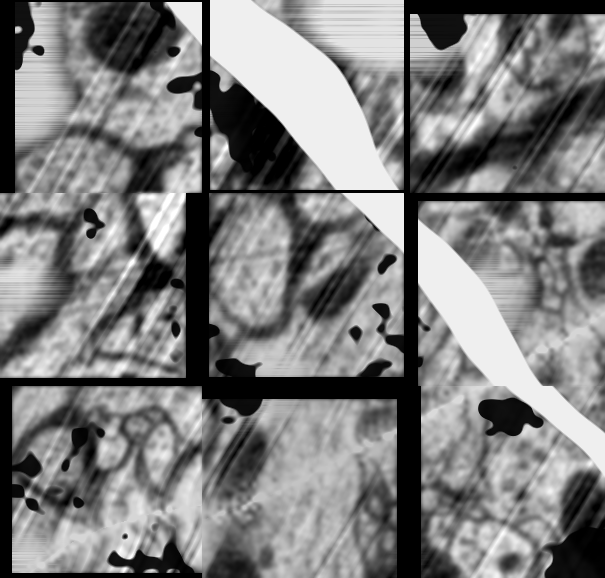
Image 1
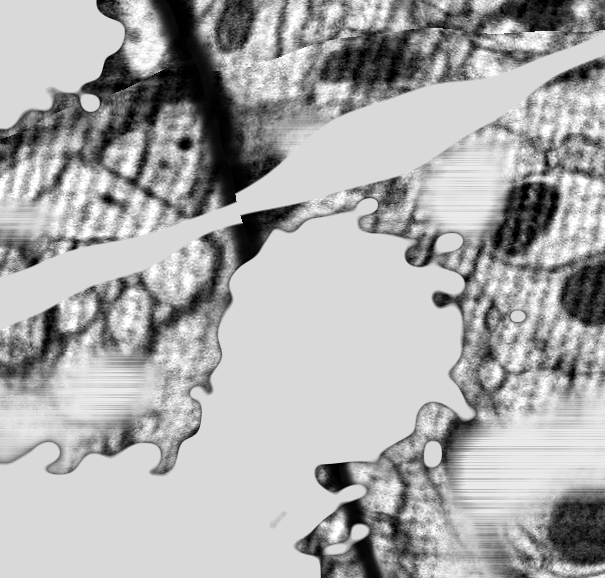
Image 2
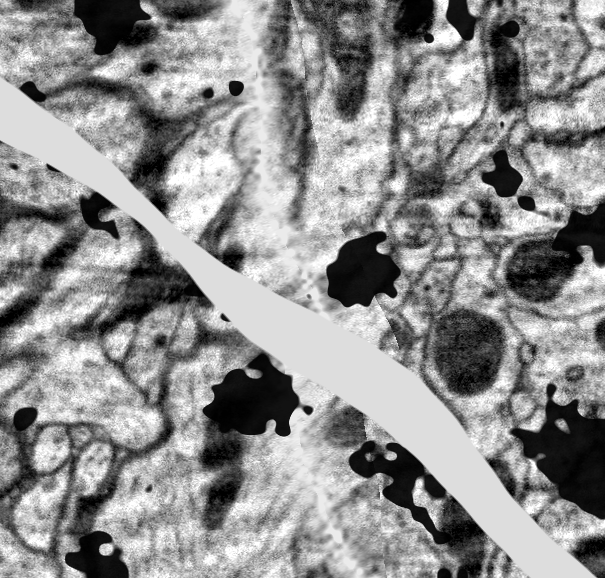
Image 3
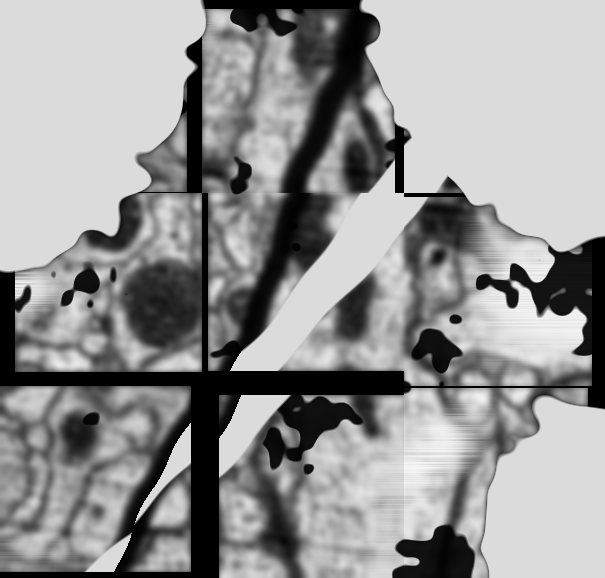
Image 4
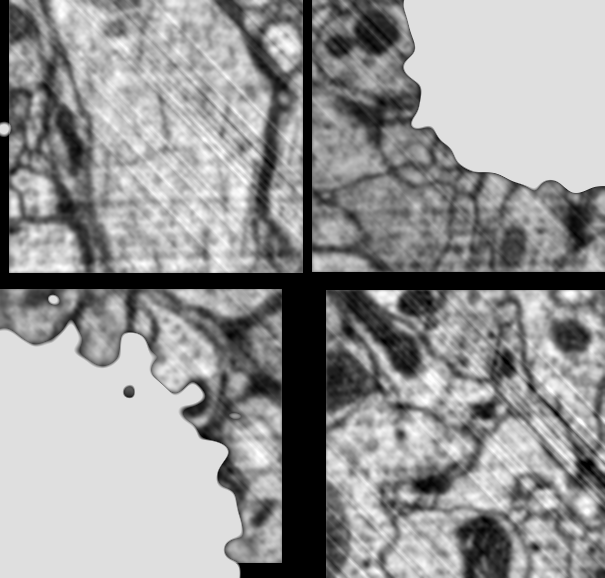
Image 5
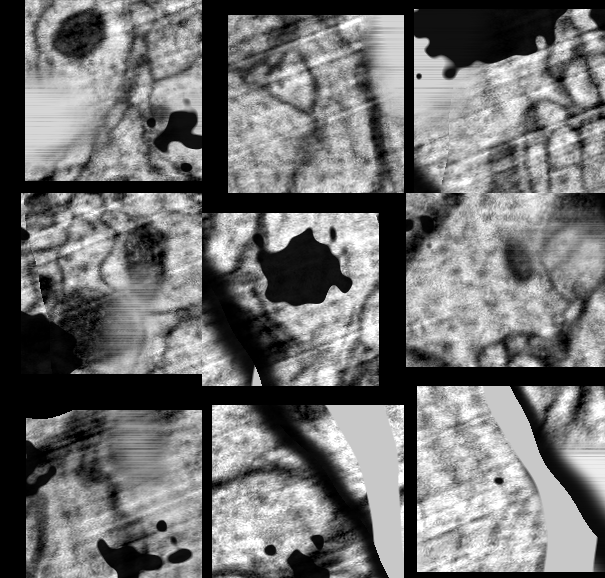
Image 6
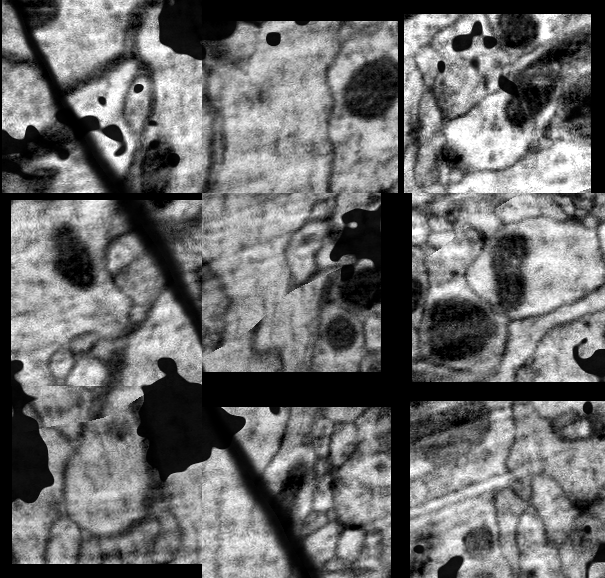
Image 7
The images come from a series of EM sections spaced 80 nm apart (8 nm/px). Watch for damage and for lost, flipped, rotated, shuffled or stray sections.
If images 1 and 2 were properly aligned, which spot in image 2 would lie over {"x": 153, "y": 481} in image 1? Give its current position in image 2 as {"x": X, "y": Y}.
{"x": 128, "y": 352}

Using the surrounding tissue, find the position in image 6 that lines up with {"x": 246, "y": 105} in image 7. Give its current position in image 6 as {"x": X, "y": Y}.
{"x": 168, "y": 512}

